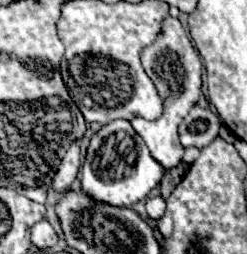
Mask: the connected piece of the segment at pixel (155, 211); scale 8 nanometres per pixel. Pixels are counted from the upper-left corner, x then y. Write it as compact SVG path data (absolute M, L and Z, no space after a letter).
M155 196L155 198L147 198L147 214L149 218L161 218L165 212L165 200L161 196Z

